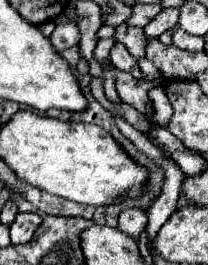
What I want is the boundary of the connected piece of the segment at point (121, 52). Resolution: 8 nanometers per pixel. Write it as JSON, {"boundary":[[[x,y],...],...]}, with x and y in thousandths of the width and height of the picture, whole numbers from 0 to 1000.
{"boundary":[[[548,166],[548,174],[538,174],[529,234],[538,234],[558,257],[577,257],[577,264],[625,272],[644,294],[673,294],[673,287],[683,287],[673,257],[663,257],[663,242],[654,242],[654,219],[606,189],[596,166]]]}

